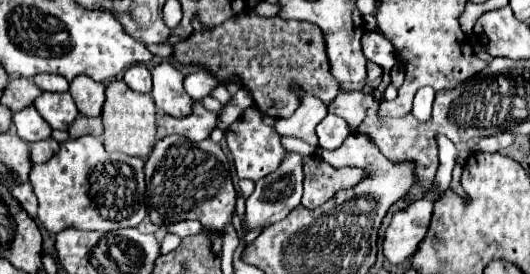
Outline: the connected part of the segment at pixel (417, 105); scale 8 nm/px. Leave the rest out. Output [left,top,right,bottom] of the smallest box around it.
[412,87,434,121]

